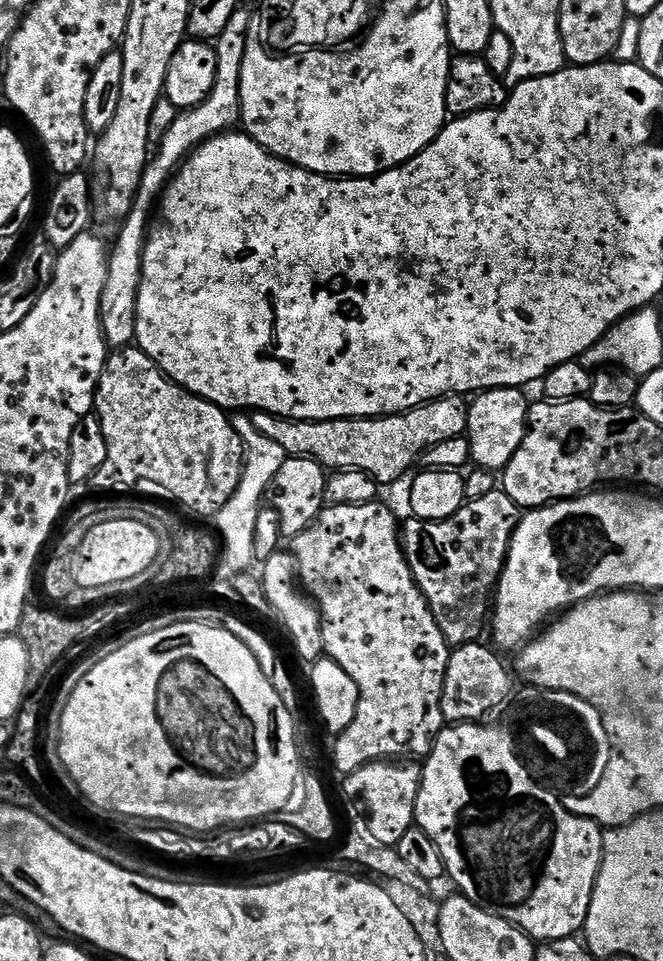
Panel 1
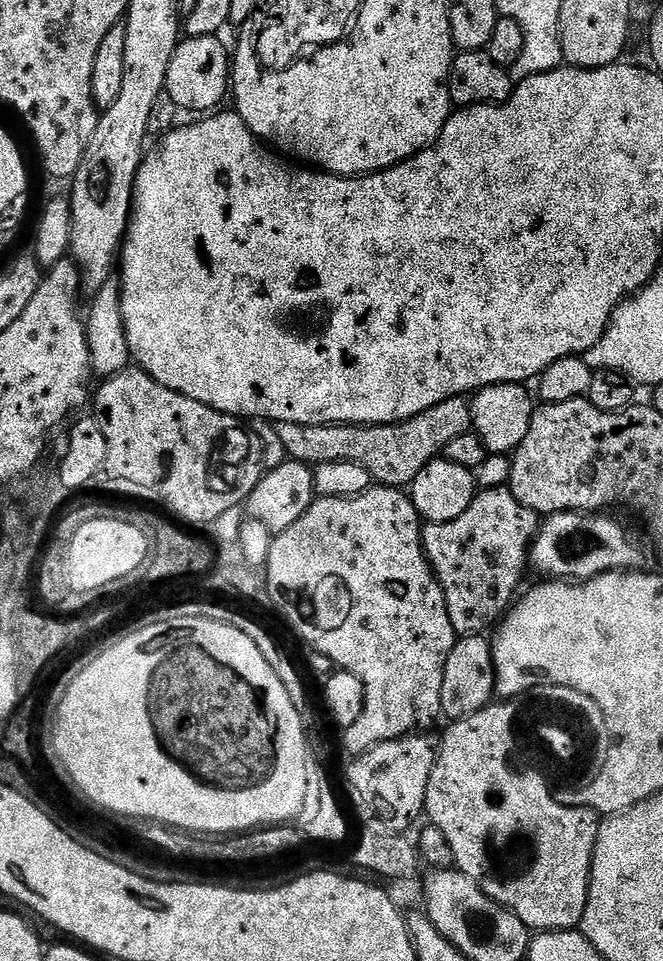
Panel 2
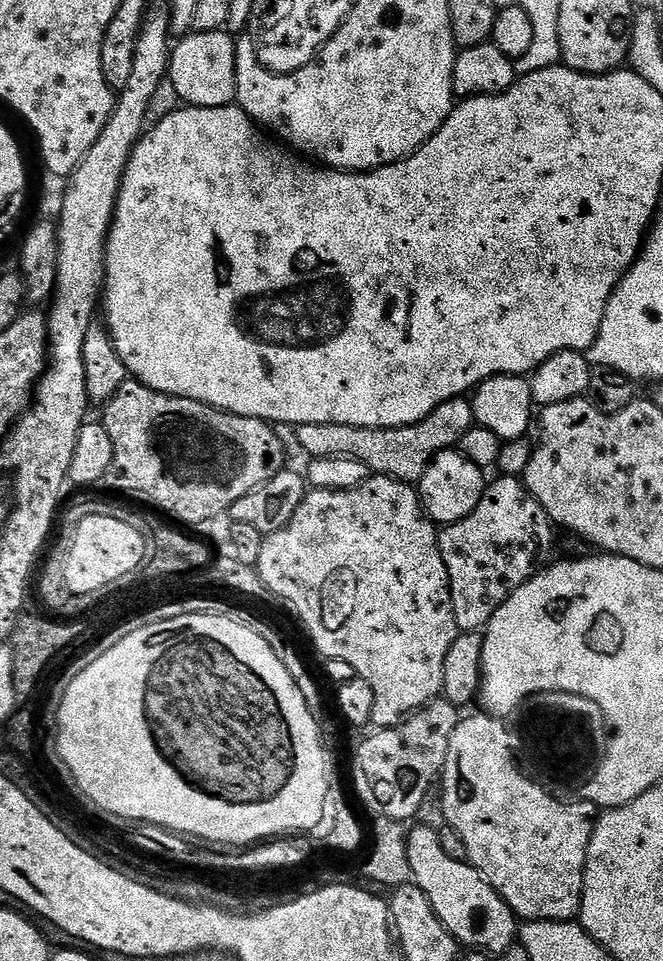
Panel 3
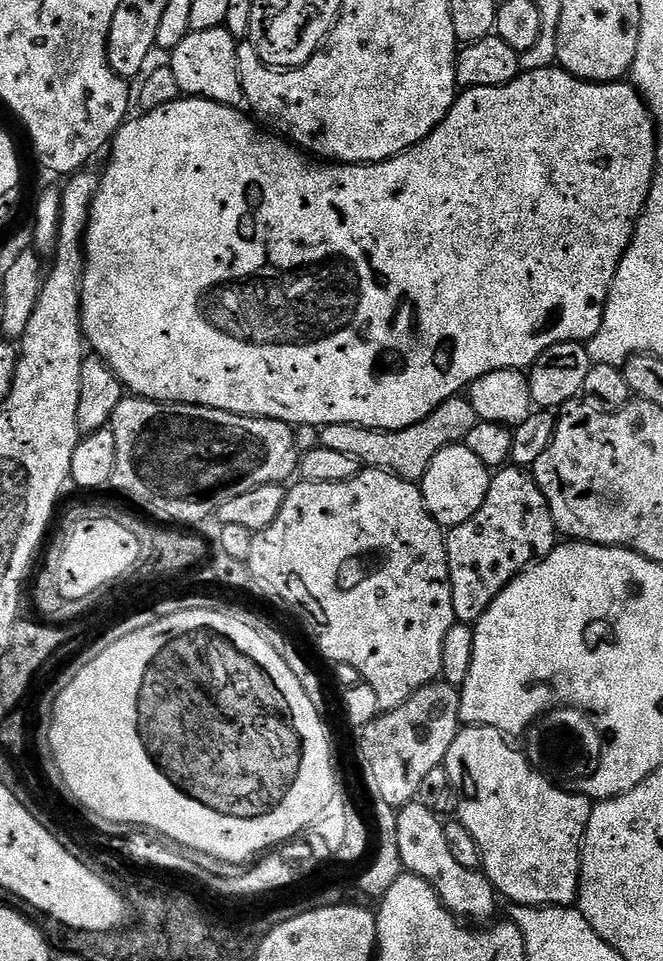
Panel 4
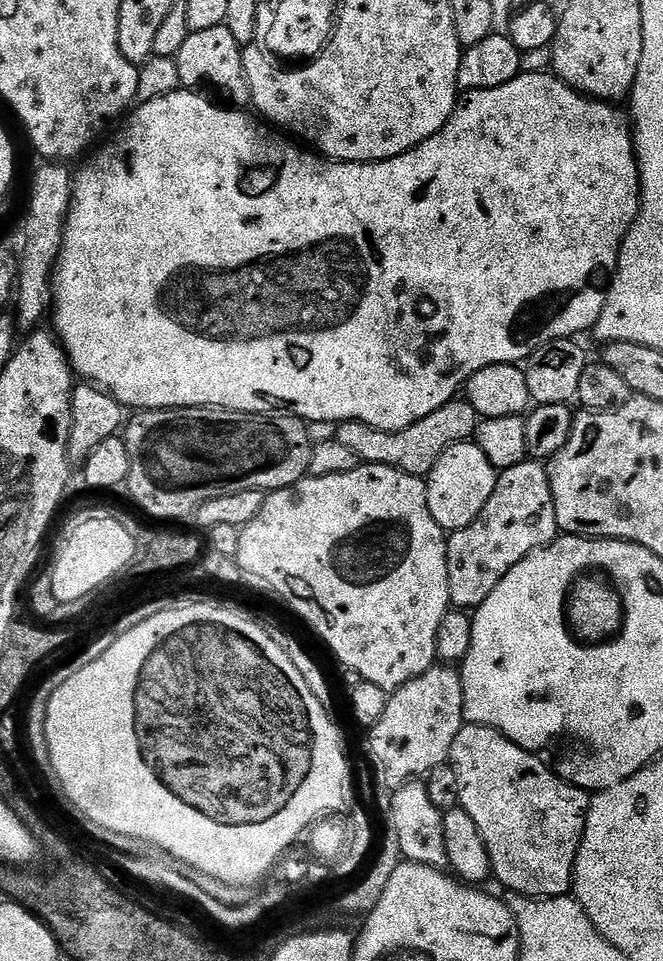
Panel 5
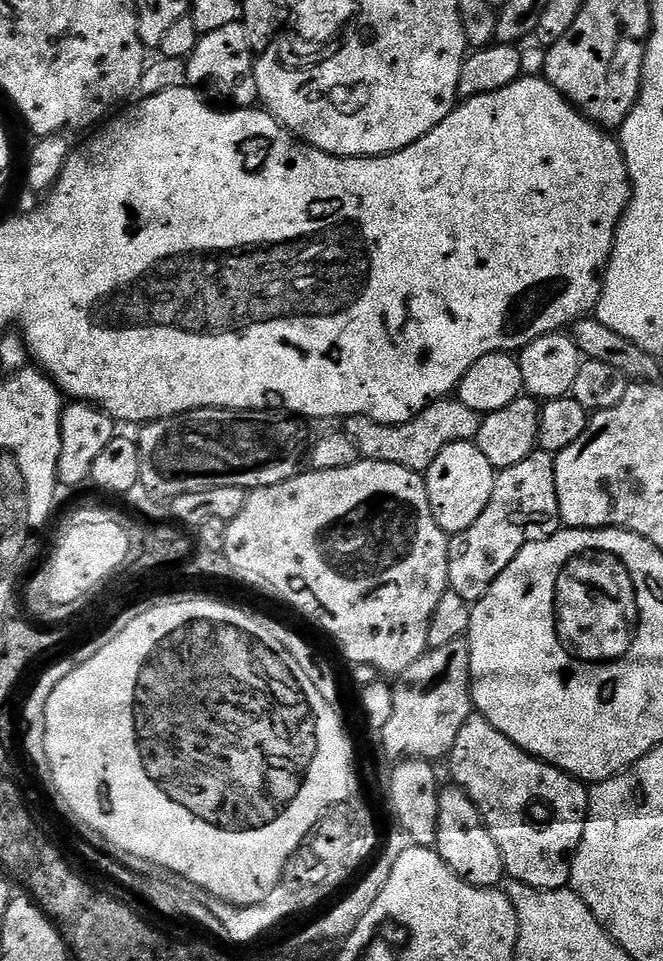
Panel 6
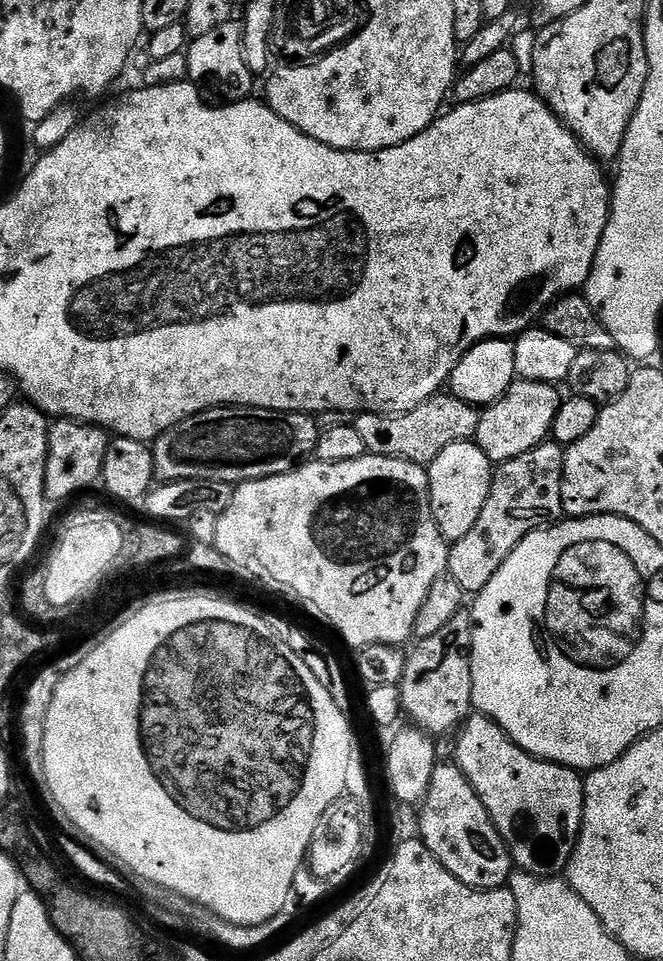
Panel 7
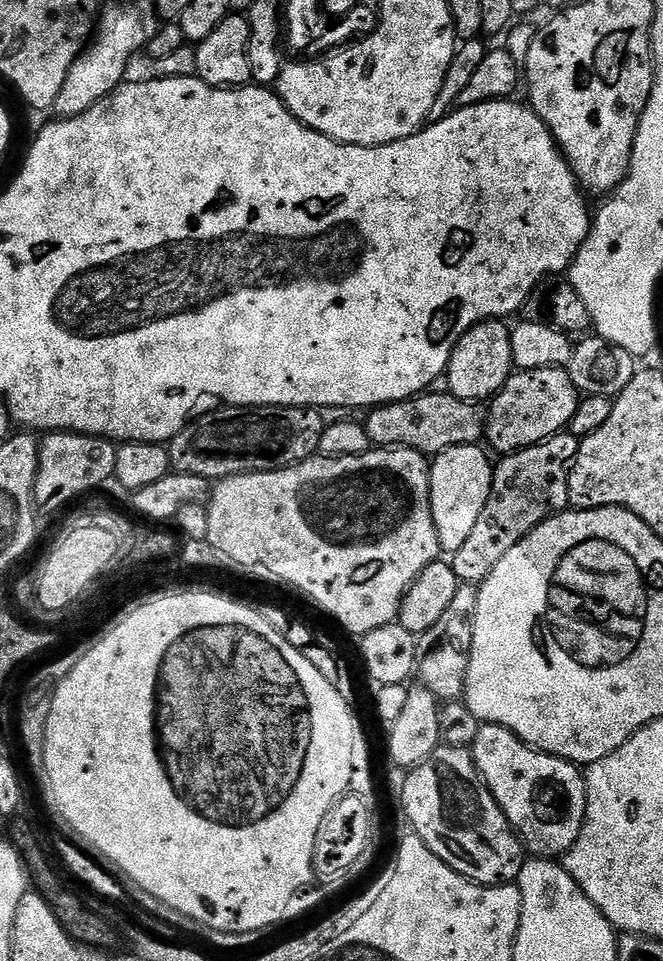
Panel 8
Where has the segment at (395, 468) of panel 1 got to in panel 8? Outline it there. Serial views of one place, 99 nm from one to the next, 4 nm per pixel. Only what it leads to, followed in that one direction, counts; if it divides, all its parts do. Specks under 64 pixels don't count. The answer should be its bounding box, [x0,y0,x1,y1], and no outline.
[363,390,486,458]

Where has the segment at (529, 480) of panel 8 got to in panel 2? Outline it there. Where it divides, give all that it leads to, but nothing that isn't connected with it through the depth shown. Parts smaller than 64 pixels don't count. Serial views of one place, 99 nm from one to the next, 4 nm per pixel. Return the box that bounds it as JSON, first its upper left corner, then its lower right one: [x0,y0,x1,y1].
[423,486,541,637]

